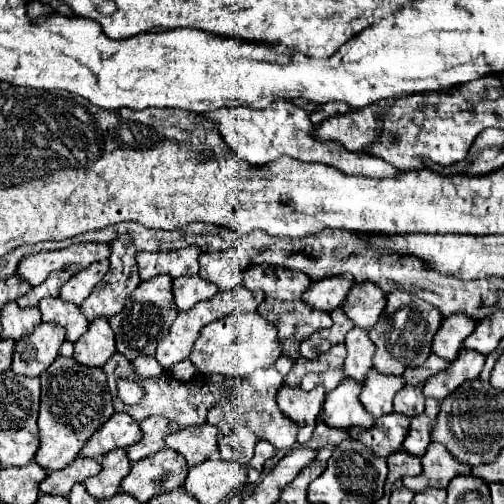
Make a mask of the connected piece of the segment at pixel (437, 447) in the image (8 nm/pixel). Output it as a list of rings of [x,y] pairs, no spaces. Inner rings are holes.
[[[430,443],[422,457],[422,473],[418,477],[404,477],[402,483],[406,489],[420,493],[428,487],[446,489],[450,479],[458,475],[470,475],[470,465],[456,461],[440,443]]]

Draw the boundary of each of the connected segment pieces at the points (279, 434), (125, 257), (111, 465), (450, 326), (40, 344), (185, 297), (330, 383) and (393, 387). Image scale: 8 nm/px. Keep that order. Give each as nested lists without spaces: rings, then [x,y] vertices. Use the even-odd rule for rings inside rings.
[[[266,369],[266,371],[254,371],[250,377],[242,379],[242,383],[238,383],[238,387],[234,387],[232,399],[224,399],[222,403],[214,405],[212,411],[208,413],[208,423],[216,425],[222,433],[228,433],[228,429],[236,429],[236,427],[246,427],[248,431],[252,431],[258,441],[265,439],[276,445],[276,449],[290,449],[297,442],[298,425],[288,419],[278,407],[276,402],[276,393],[282,385],[282,375],[276,369]],[[260,373],[260,375],[258,375]],[[266,373],[266,375],[262,375]]]
[[[120,235],[118,239],[114,239],[110,243],[110,269],[104,275],[104,279],[92,289],[92,293],[86,297],[86,301],[82,303],[82,313],[86,315],[88,321],[94,321],[94,317],[112,317],[116,315],[126,299],[132,295],[132,291],[140,285],[140,277],[138,277],[138,265],[136,265],[136,247],[130,235]]]
[[[114,449],[104,455],[102,471],[84,481],[88,493],[96,499],[108,499],[120,491],[120,481],[130,473],[130,461],[126,457],[126,449]]]
[[[464,313],[446,317],[442,323],[442,329],[438,329],[438,333],[434,335],[432,353],[446,359],[448,363],[456,361],[462,349],[462,341],[474,331],[474,327],[476,327],[476,321]]]
[[[40,323],[30,337],[24,337],[16,343],[12,371],[26,377],[40,377],[40,373],[46,371],[58,357],[62,341],[62,329],[50,323]]]
[[[186,275],[186,277],[174,279],[172,291],[174,291],[174,303],[176,303],[178,311],[188,311],[196,303],[206,301],[218,293],[218,289],[210,281],[198,277],[198,275],[192,275],[192,277]]]
[[[328,371],[328,373],[322,373],[320,375],[320,381],[324,385],[324,389],[334,389],[338,387],[338,383],[344,379],[344,373],[342,371]]]
[[[372,369],[362,383],[360,401],[364,409],[378,419],[392,411],[392,399],[402,387],[404,387],[402,377],[382,377]]]

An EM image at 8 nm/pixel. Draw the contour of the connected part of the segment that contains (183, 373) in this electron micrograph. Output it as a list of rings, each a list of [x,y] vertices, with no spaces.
[[[184,359],[176,365],[172,365],[168,371],[172,373],[172,377],[178,377],[180,381],[190,381],[198,373],[198,367],[190,359]]]

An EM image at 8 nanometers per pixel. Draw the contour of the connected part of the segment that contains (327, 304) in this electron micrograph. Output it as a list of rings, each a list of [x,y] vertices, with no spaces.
[[[334,275],[334,277],[326,277],[322,281],[316,281],[304,295],[302,299],[322,311],[332,311],[336,307],[342,305],[346,293],[350,291],[354,279],[352,275]]]

